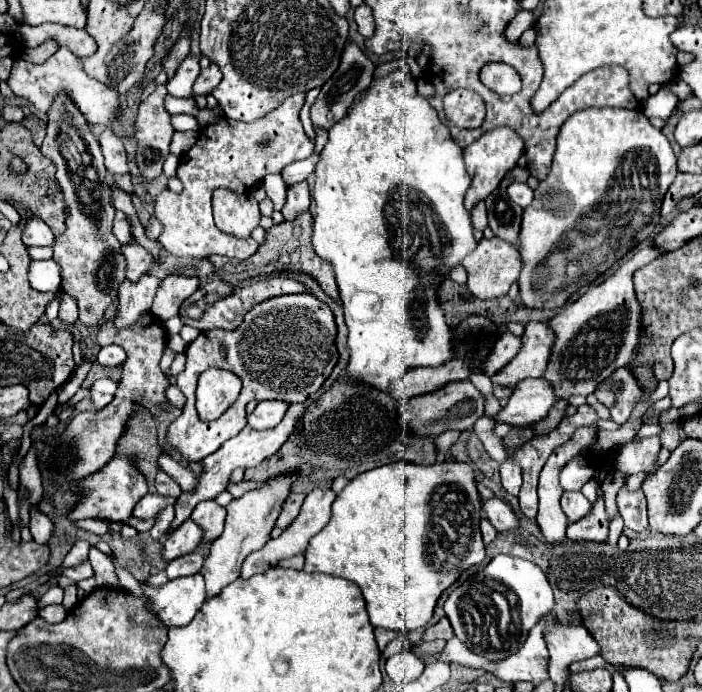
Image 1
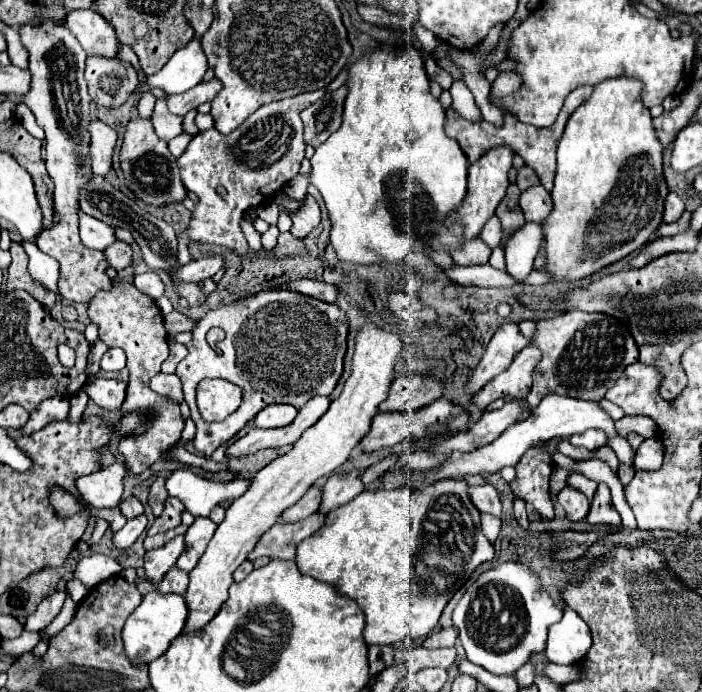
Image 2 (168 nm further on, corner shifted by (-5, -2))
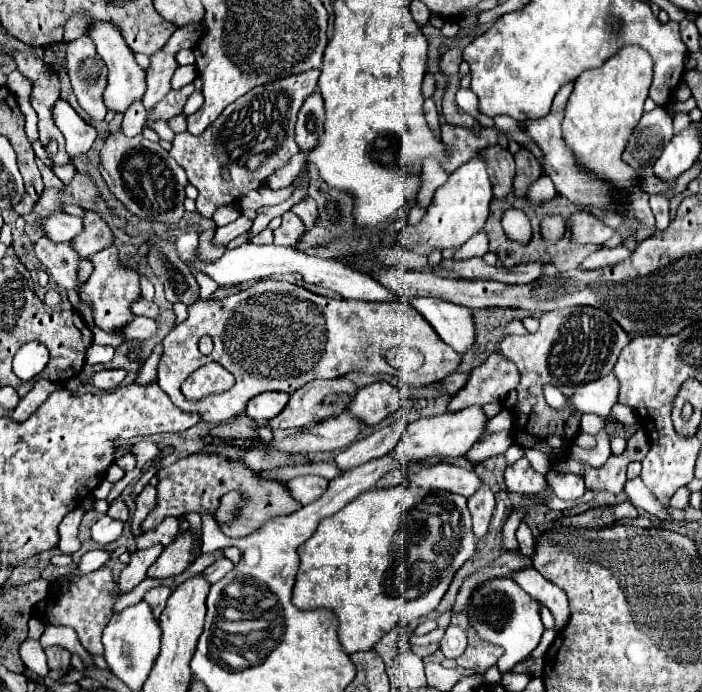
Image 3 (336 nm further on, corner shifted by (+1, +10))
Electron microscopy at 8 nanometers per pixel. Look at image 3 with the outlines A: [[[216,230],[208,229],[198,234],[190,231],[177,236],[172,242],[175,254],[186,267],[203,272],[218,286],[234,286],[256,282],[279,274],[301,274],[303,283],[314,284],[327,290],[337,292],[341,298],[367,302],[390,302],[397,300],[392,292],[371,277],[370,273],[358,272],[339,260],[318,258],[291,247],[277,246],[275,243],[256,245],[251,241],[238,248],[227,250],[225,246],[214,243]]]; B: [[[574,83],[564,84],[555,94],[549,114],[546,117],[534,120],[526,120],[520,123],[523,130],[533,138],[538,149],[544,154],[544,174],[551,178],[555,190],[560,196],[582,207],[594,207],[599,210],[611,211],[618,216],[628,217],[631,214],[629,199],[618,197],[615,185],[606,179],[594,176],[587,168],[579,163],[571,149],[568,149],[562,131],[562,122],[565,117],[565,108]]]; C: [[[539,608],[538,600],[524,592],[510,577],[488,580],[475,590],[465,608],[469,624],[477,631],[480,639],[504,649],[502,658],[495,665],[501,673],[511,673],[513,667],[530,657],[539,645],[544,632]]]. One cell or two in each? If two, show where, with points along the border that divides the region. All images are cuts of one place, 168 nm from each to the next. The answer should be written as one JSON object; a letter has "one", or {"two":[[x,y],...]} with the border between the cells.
{"A":{"two":[[200,234],[197,239],[197,252],[203,259],[216,259],[226,249]]},"B":"one","C":"one"}

